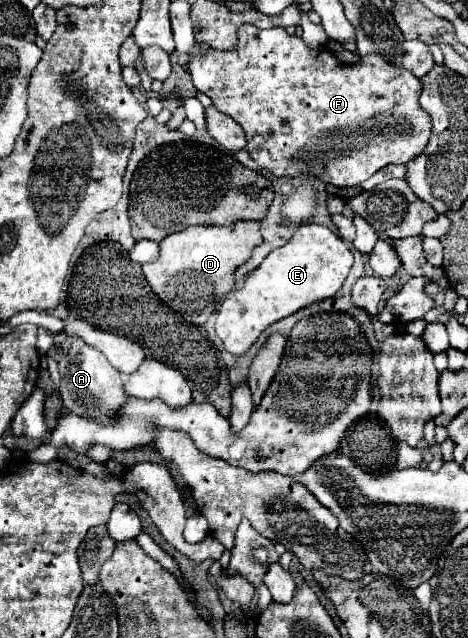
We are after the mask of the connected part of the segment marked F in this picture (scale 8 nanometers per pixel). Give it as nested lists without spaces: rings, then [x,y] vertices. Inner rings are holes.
[[[251,24],[237,28],[237,46],[233,50],[209,50],[191,54],[185,64],[193,86],[205,92],[213,106],[231,116],[245,132],[245,150],[273,176],[297,178],[301,174],[345,188],[359,186],[389,164],[407,164],[419,156],[431,136],[431,116],[419,106],[421,80],[405,68],[365,54],[355,64],[343,64],[327,46],[309,48],[299,36],[289,36],[285,28],[261,30]]]

